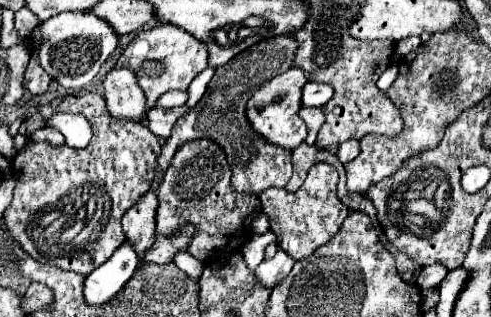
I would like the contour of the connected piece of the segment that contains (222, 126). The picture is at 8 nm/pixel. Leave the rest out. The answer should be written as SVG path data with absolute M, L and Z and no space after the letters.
M277 36L277 38L269 38L269 40L263 40L263 42L247 48L245 52L241 52L233 60L229 60L225 66L217 68L203 98L173 126L173 132L167 138L167 144L163 146L161 156L159 156L159 172L155 174L153 190L157 190L157 186L161 184L163 174L167 170L175 150L181 144L191 142L195 138L209 138L209 140L215 140L219 146L223 146L223 150L227 154L227 162L233 172L231 184L237 192L259 194L269 186L283 188L293 174L291 152L283 150L281 146L275 146L271 142L267 144L265 138L259 138L259 134L255 134L251 130L251 126L247 126L245 110L247 110L247 100L251 98L251 94L255 90L259 90L275 74L281 74L293 66L295 50L297 50L297 42L293 36Z

